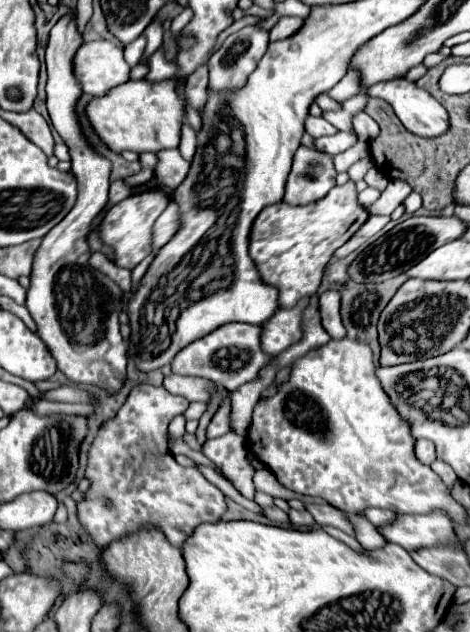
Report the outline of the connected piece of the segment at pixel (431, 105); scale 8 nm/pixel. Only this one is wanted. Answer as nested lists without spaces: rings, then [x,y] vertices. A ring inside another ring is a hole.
[[[407,79],[377,83],[367,93],[389,101],[401,123],[415,135],[435,137],[449,127],[449,117],[441,103]]]

